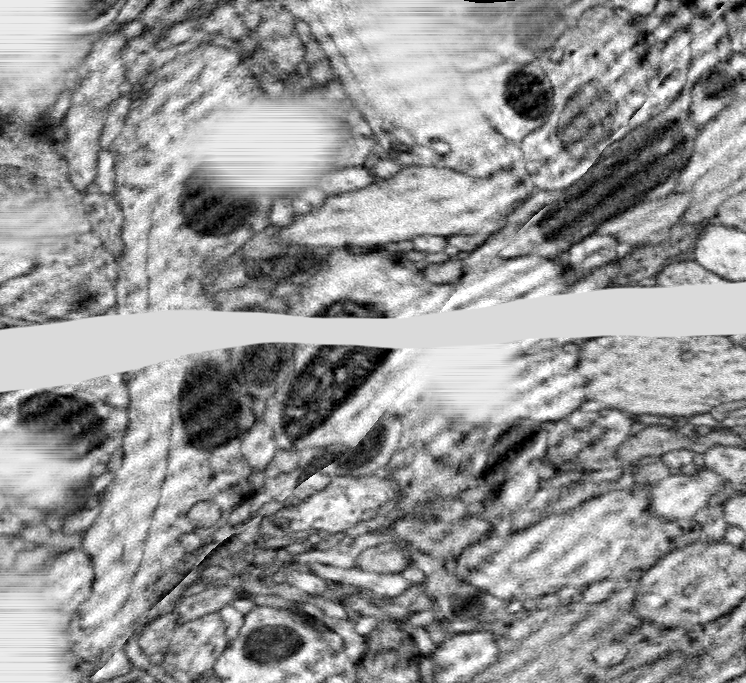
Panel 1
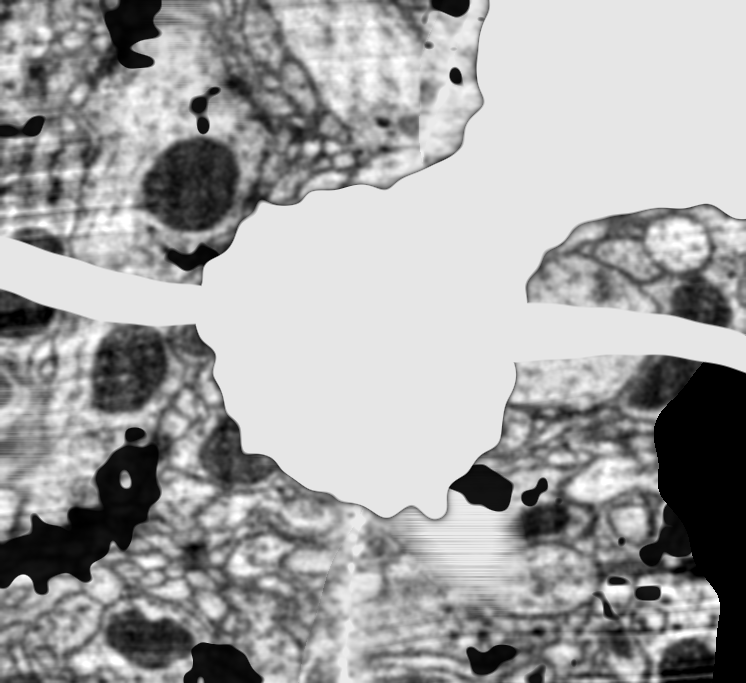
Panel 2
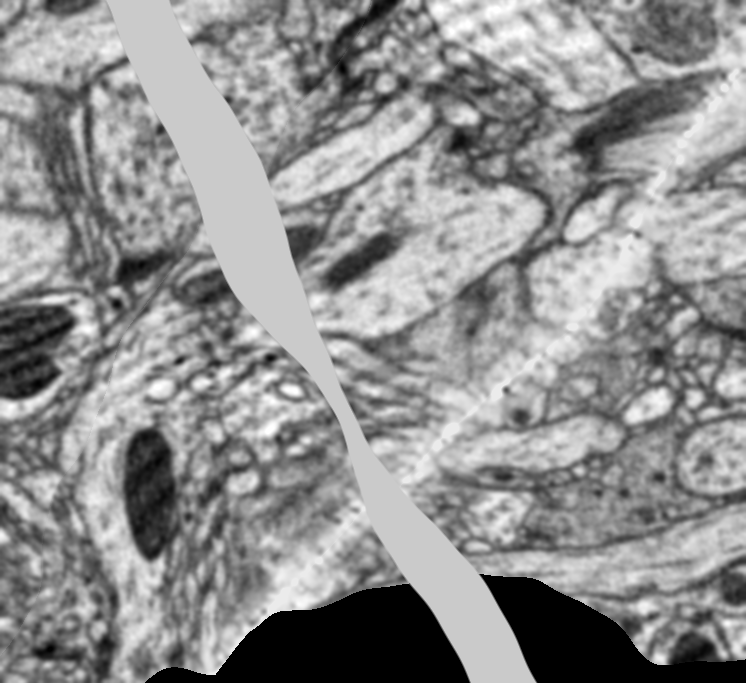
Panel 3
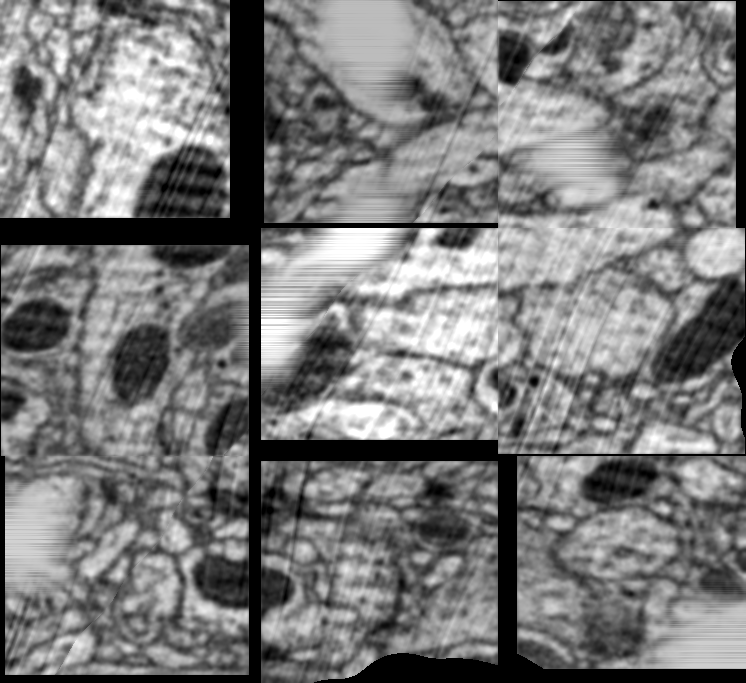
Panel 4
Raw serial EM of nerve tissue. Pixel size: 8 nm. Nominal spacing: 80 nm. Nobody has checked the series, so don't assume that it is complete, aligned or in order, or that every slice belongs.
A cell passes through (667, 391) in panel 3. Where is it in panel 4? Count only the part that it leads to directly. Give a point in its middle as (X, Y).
(659, 443)

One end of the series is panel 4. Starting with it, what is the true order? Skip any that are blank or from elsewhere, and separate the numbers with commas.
4, 2, 1, 3

